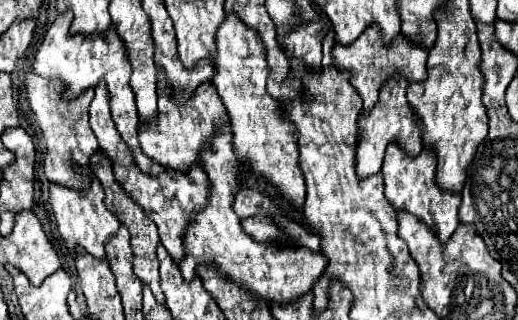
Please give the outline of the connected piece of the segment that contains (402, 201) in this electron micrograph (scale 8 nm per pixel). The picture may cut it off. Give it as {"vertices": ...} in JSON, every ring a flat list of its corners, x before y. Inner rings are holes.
{"vertices":[[389,144,387,156,383,162,383,178,385,178,385,196,395,206,395,210,407,210,421,218,429,228,437,230,439,240,447,240,455,228,459,226,459,192,443,192,435,184,435,152,421,150,421,156,407,156,399,144]]}

